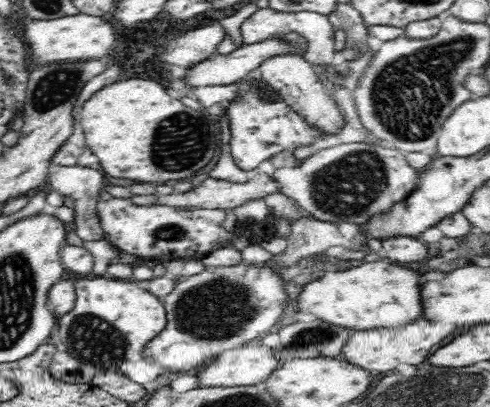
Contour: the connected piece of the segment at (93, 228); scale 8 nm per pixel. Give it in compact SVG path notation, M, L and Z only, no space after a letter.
M56 166L49 173L51 188L76 205L75 233L84 241L102 240L103 228L95 206L104 192L100 171L74 166Z

